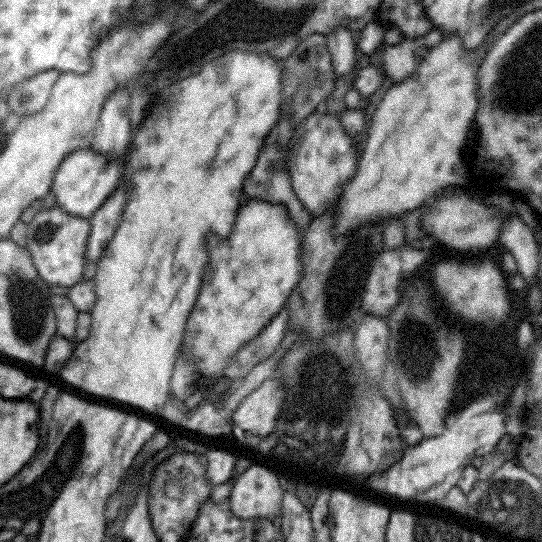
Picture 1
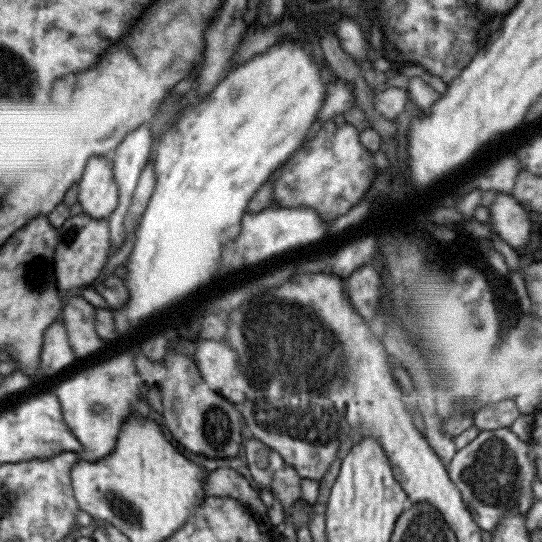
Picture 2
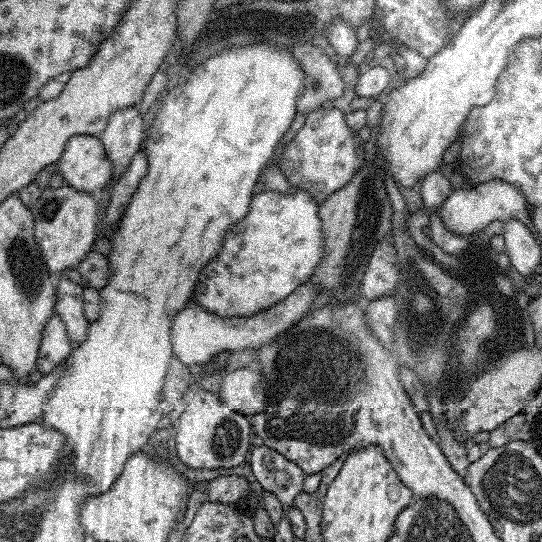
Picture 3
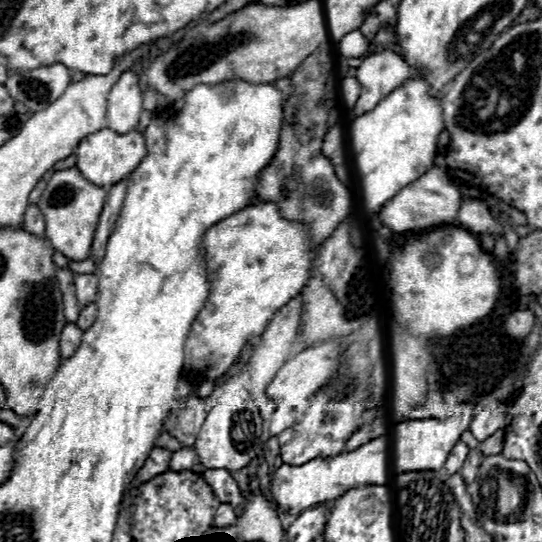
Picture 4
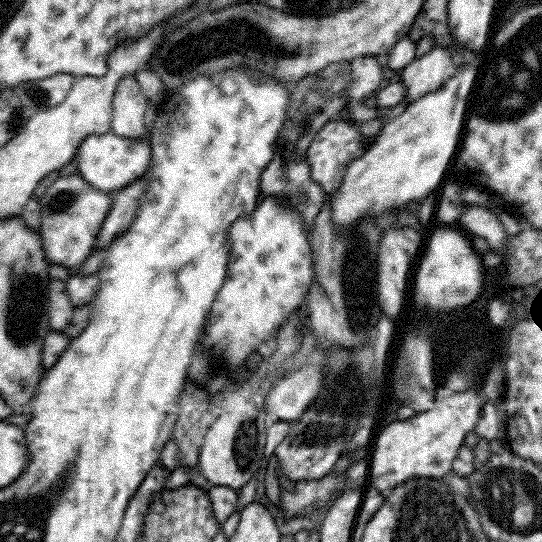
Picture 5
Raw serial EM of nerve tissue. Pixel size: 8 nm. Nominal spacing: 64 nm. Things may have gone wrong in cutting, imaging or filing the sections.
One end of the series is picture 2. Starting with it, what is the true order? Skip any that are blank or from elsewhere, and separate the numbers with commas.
2, 3, 1, 5, 4

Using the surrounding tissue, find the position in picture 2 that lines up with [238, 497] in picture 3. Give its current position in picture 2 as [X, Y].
[236, 497]

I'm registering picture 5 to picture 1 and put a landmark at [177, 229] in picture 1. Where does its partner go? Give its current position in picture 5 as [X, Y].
[209, 220]

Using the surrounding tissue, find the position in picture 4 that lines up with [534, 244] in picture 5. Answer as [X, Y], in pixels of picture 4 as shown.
[540, 244]

